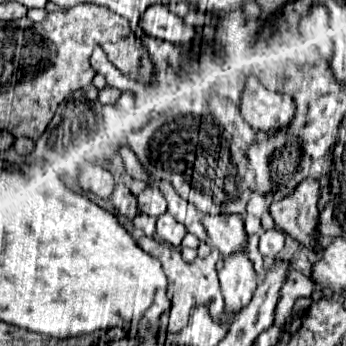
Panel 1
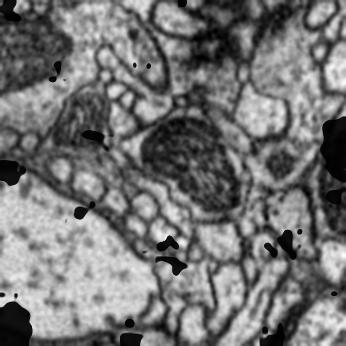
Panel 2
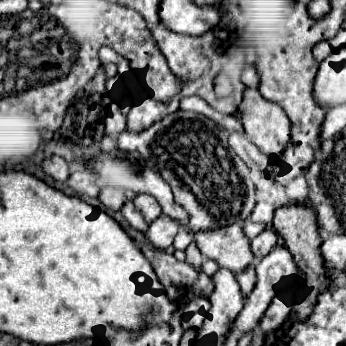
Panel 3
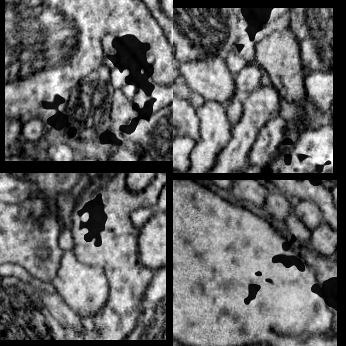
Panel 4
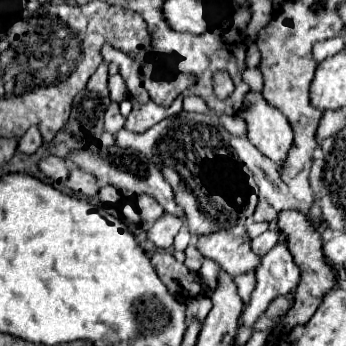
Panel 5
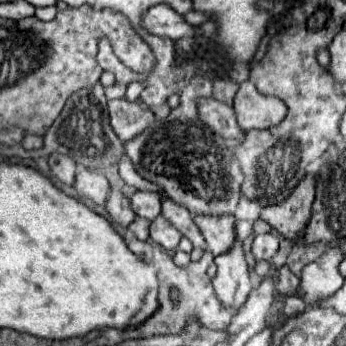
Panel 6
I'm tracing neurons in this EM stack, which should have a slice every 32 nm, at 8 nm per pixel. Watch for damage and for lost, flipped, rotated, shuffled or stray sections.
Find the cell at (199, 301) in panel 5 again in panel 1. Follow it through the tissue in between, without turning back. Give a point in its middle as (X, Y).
(202, 333)

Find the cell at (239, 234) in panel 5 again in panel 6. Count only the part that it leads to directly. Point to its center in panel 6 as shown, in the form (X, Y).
(219, 231)

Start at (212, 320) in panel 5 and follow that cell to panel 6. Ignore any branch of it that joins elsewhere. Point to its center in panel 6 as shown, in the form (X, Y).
(233, 284)

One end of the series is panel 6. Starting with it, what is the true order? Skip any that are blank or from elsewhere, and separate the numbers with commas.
6, 1, 2, 4, 3, 5

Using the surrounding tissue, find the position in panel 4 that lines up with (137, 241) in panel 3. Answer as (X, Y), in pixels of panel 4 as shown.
(300, 248)

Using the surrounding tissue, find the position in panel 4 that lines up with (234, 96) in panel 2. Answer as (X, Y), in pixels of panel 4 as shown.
(53, 263)

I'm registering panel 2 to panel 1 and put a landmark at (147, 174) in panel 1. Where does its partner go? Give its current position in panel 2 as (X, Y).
(140, 177)

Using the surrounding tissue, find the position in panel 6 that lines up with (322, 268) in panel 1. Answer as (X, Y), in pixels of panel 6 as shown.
(315, 271)

